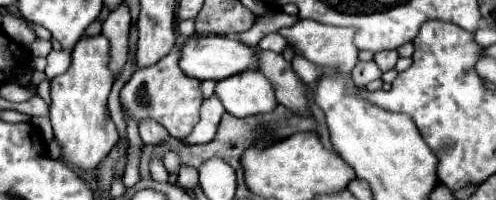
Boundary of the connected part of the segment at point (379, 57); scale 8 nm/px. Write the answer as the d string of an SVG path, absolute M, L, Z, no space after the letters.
M380 51L374 55L374 61L382 71L390 71L398 61L398 51Z

